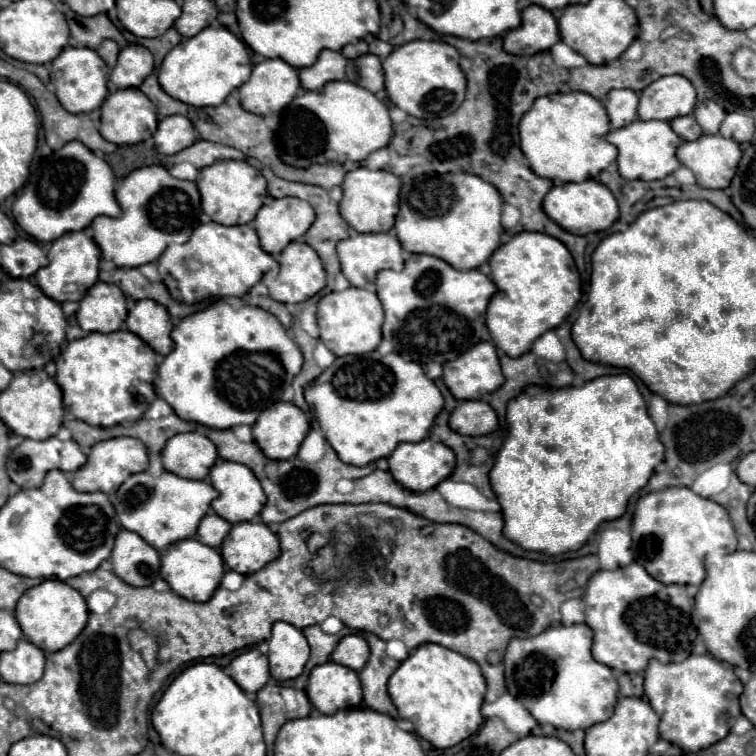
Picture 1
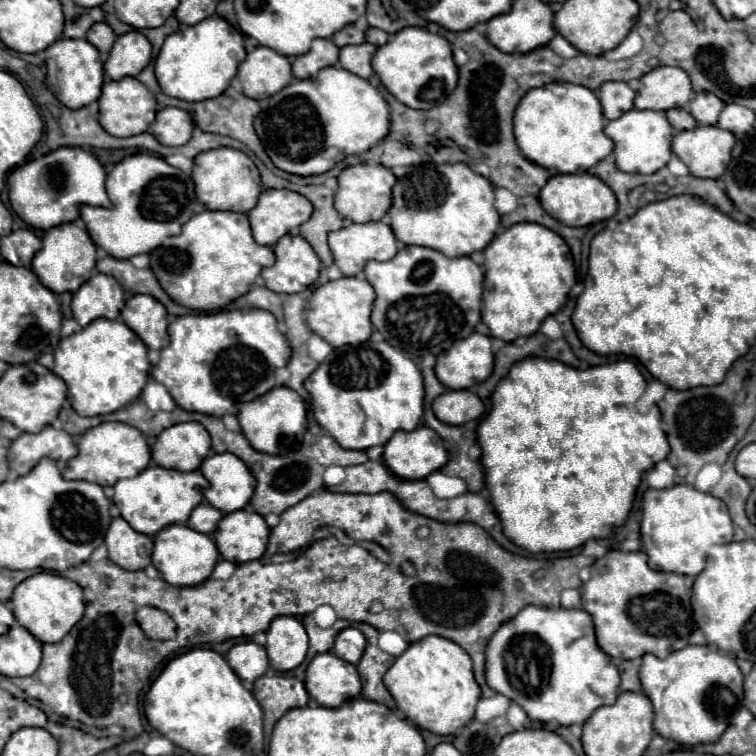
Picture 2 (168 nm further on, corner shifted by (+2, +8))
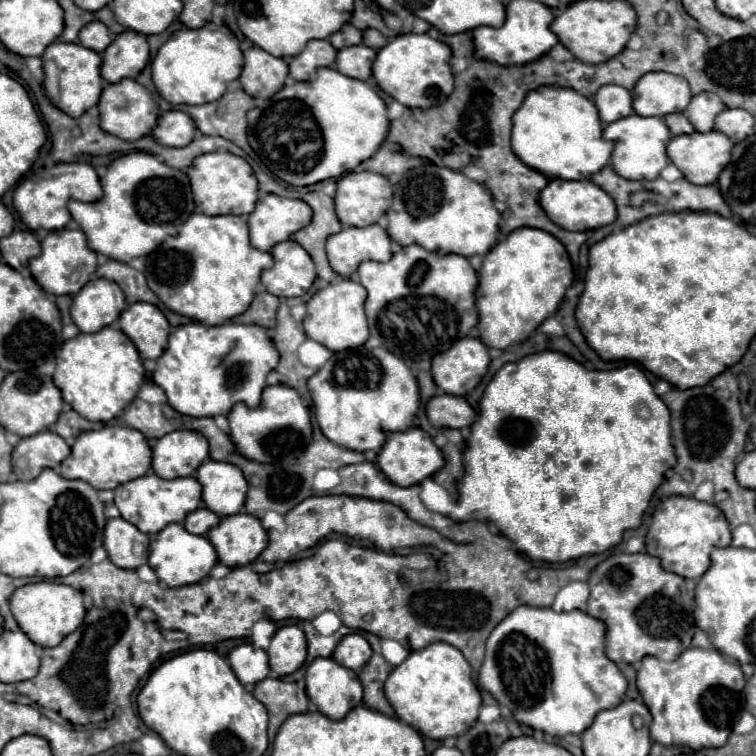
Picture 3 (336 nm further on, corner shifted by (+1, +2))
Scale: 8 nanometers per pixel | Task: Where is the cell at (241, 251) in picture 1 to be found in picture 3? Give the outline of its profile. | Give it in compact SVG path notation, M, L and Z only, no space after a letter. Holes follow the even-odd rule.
M193 213L187 223L179 229L177 237L165 239L163 245L147 255L147 269L145 277L151 287L151 291L163 301L165 307L169 307L175 313L181 313L185 317L191 317L203 325L221 325L223 321L229 321L251 305L251 299L255 297L255 289L259 285L259 275L263 269L273 267L273 257L269 253L263 253L249 243L249 229L247 229L247 217L241 215L197 215Z

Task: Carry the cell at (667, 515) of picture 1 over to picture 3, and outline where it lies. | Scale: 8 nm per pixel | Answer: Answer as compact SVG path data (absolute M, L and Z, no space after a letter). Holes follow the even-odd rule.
M673 495L665 499L653 513L647 533L647 553L657 557L665 571L677 573L685 579L699 579L709 567L709 553L713 547L729 547L731 529L719 507L697 501L695 497Z

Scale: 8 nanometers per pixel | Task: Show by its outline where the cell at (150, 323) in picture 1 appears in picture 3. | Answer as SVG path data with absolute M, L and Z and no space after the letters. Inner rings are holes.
M133 303L119 317L121 331L133 339L143 359L157 359L169 337L169 321L151 303Z

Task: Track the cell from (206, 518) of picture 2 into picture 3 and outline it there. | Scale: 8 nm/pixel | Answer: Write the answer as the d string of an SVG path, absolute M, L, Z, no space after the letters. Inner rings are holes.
M201 507L197 511L193 511L191 515L187 515L183 527L187 527L187 531L191 531L193 535L207 535L211 527L219 525L219 515L215 515L213 511Z

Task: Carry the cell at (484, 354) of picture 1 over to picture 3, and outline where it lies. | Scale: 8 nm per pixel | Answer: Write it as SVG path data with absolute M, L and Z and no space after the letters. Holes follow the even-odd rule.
M459 339L451 349L433 357L433 381L449 395L465 395L479 385L489 361L489 351L481 339Z

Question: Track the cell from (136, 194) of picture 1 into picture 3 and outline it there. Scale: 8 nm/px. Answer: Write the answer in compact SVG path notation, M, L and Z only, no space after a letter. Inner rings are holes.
M137 151L115 159L107 167L107 175L101 177L101 185L105 191L101 201L71 201L69 211L79 229L87 235L89 247L95 253L103 253L121 263L129 263L135 257L145 257L155 251L165 237L177 235L177 229L195 209L187 175L179 169L167 167L149 153Z

